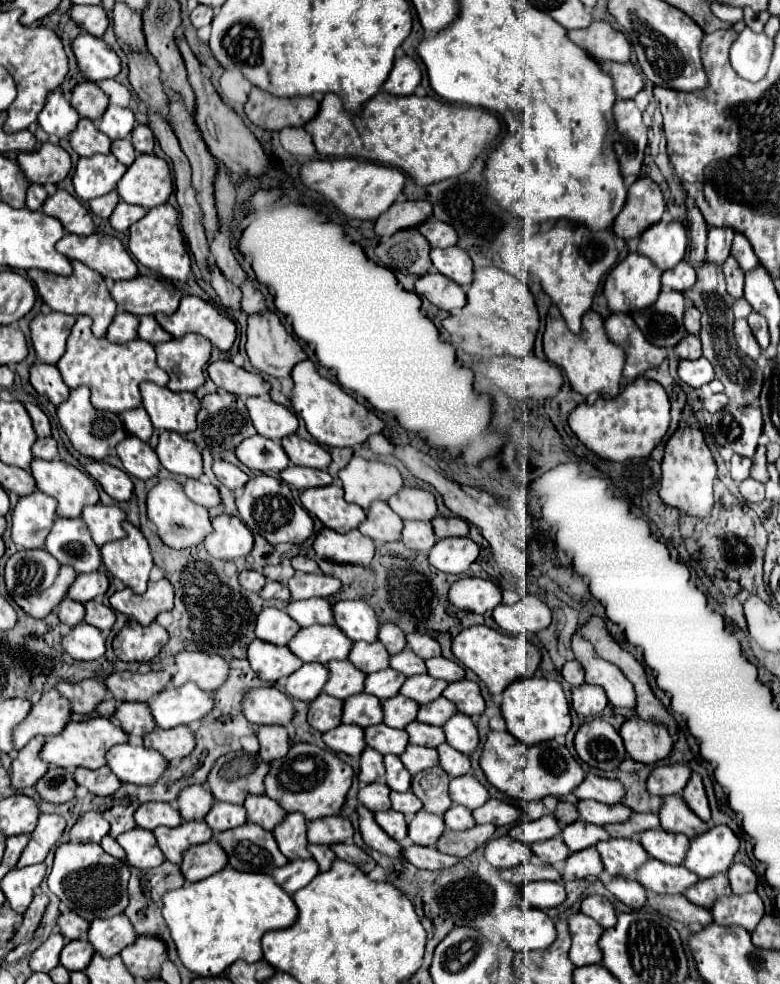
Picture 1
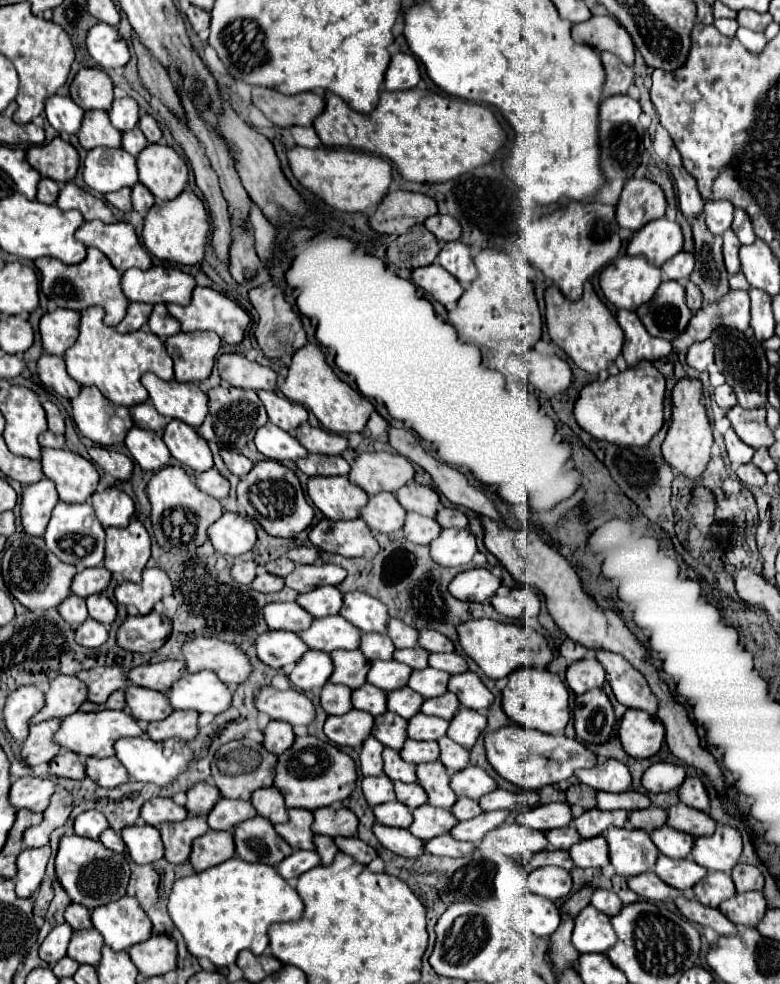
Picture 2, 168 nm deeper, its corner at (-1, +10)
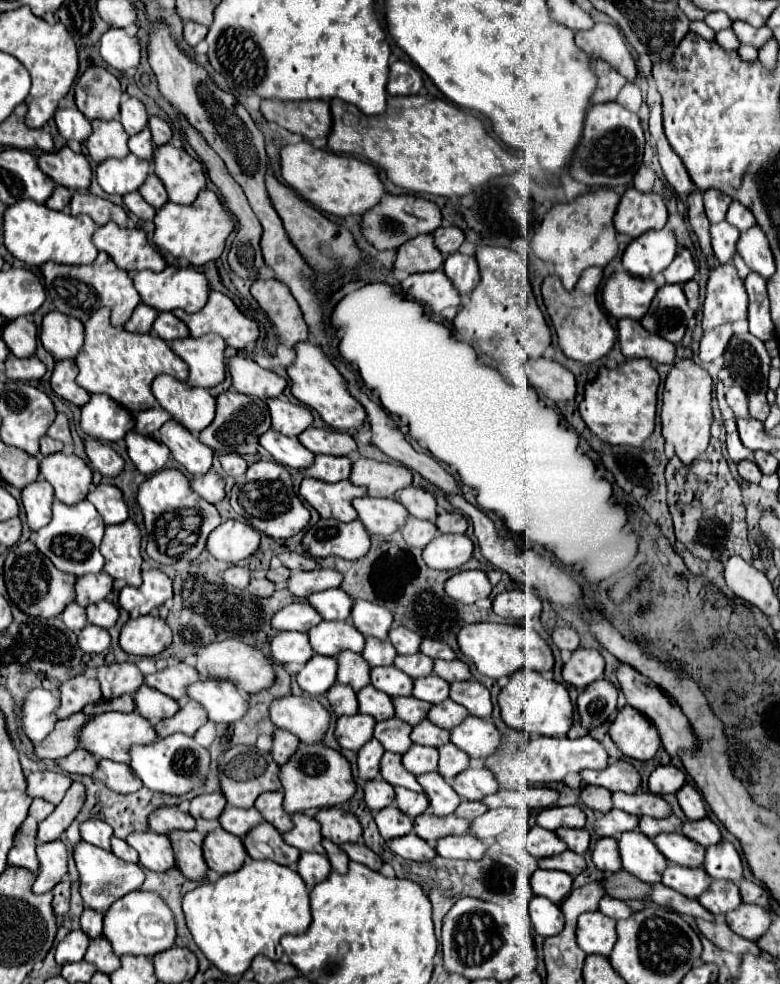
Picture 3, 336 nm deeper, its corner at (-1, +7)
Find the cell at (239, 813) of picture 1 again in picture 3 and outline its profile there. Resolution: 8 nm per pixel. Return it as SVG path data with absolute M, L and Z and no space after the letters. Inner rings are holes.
M225 806L223 814L221 814L221 828L227 830L229 834L235 836L245 836L253 826L257 826L259 822L263 822L263 816L255 810L255 808L233 808L233 806Z

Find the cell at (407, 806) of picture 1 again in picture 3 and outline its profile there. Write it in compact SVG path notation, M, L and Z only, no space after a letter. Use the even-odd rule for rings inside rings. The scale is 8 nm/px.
M395 788L395 804L401 812L409 814L411 818L423 814L427 808L429 808L429 800L423 792L413 792L413 790L407 790L407 788Z

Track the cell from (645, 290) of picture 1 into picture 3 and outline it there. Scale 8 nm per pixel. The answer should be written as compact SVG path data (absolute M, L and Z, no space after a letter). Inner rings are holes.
M617 270L609 276L601 290L603 306L615 318L641 320L649 310L657 288L659 286L653 278L641 278L625 270Z

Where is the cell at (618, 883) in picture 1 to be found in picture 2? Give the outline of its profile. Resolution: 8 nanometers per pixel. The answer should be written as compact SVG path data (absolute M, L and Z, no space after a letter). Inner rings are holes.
M647 871L645 875L629 877L627 883L637 895L641 895L643 899L649 899L649 901L667 901L667 899L677 899L681 895L687 895L687 893L677 891L675 887L669 887L667 883L663 883L653 871Z

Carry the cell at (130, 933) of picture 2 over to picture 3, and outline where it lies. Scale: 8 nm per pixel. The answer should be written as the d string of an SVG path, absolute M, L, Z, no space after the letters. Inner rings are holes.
M143 890L129 892L121 900L113 902L113 906L103 914L103 936L111 942L117 956L153 956L175 946L173 914L157 894Z

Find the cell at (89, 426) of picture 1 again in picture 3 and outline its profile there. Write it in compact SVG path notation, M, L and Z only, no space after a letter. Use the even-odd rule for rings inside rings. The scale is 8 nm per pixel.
M93 394L91 400L81 408L81 428L95 440L101 442L121 440L133 426L135 426L133 414L125 410L121 404L113 402L107 394Z

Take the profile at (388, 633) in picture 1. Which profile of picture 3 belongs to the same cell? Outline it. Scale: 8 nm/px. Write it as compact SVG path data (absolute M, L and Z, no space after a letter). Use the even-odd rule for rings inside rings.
M397 626L389 630L389 640L395 646L397 654L415 654L419 652L419 644L421 644L421 636L413 634L411 630L407 630L405 626Z

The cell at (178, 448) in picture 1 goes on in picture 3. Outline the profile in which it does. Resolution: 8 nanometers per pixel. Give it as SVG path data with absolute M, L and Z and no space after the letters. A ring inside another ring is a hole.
M169 420L161 426L159 438L165 446L169 446L173 458L183 464L183 468L193 474L201 476L211 470L213 464L213 450L205 446L199 438L195 438L185 426L175 420Z

